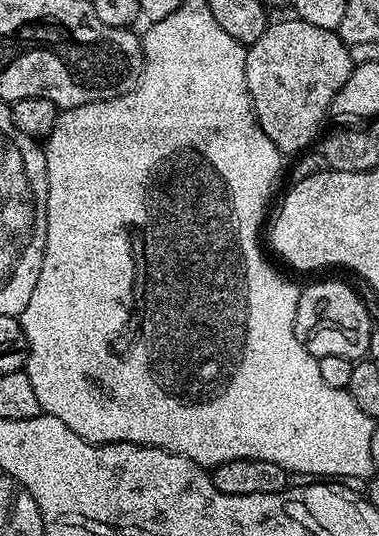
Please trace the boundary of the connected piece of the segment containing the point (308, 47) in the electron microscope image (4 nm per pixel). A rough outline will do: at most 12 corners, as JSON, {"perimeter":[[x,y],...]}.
{"perimeter":[[271,22],[246,53],[283,156],[320,135],[355,64],[337,30]]}

